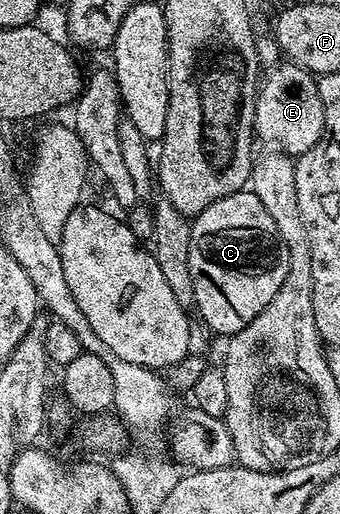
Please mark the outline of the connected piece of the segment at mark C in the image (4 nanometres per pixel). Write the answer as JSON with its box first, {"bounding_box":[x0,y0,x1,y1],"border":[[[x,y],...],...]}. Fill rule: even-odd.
{"bounding_box":[188,191,288,335],"border":[[[243,191],[212,203],[212,207],[193,218],[188,267],[194,284],[193,308],[198,309],[203,323],[212,332],[229,335],[248,327],[248,323],[252,323],[268,303],[272,303],[276,291],[280,291],[280,283],[284,283],[284,275],[288,275],[288,247],[284,247],[284,239],[280,239],[280,231],[276,231],[276,223],[272,223],[264,203],[256,199],[253,191]]]}

